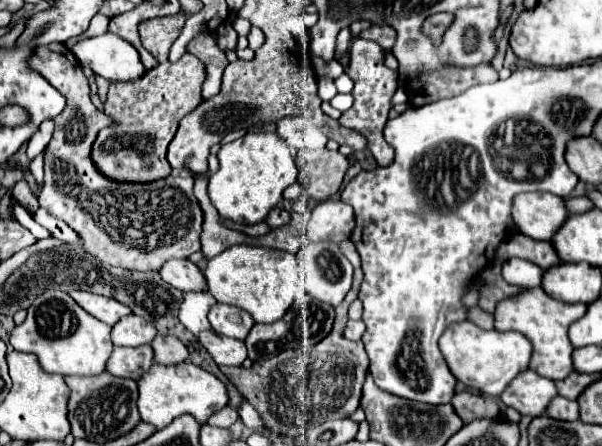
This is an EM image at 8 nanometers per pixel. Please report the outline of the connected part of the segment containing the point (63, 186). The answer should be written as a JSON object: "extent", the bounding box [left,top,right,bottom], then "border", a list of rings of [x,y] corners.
{"extent":[29,43,203,271],"border":[[[51,43],[33,51],[29,67],[67,97],[65,111],[53,119],[55,131],[47,145],[39,205],[75,229],[83,239],[85,251],[107,265],[135,271],[157,271],[169,259],[185,259],[199,251],[203,211],[193,195],[193,177],[169,175],[159,183],[119,185],[99,175],[89,159],[91,143],[97,133],[113,121],[91,103],[87,77],[75,55],[65,45]]]}

